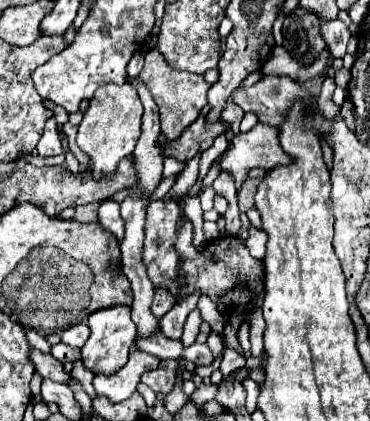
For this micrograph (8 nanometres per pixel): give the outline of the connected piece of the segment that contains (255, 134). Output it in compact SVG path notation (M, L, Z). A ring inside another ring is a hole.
M258 122L250 132L236 134L230 140L230 146L222 154L218 166L232 172L232 176L236 178L236 188L240 188L252 168L272 170L280 164L290 162L292 156L286 156L280 146L278 128Z

